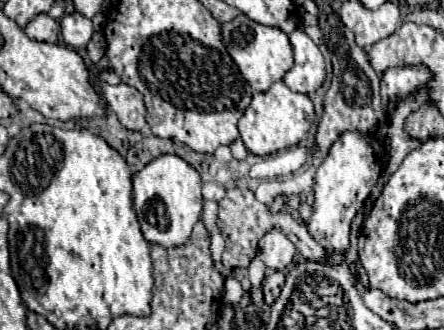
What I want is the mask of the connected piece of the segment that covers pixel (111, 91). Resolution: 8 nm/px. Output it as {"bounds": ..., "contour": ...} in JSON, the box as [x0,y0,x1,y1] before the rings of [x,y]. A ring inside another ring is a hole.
{"bounds":[93,75,145,131],"contour":[[[99,75],[93,77],[93,83],[99,85],[105,103],[117,115],[121,127],[127,131],[141,131],[141,127],[145,125],[145,105],[139,97],[139,91],[125,83],[109,85],[101,81]]]}

